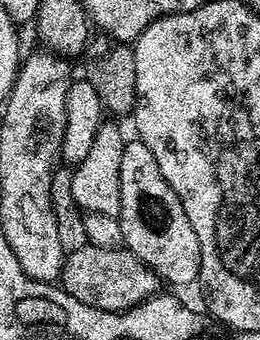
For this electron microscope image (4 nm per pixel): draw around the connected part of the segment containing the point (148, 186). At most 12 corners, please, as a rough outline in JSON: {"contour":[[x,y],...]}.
{"contour":[[140,140],[119,164],[123,246],[162,283],[201,272],[199,236]]}

